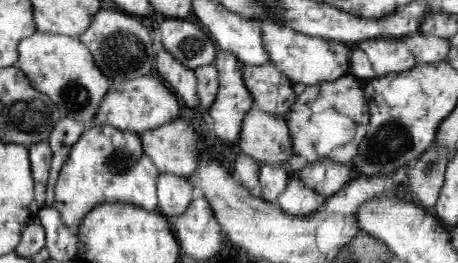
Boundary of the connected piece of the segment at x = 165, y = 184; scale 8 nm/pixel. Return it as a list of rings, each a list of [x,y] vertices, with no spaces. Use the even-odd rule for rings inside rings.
[[[159,173],[156,188],[158,193],[157,211],[163,216],[174,218],[182,214],[191,203],[194,186],[186,177]]]

